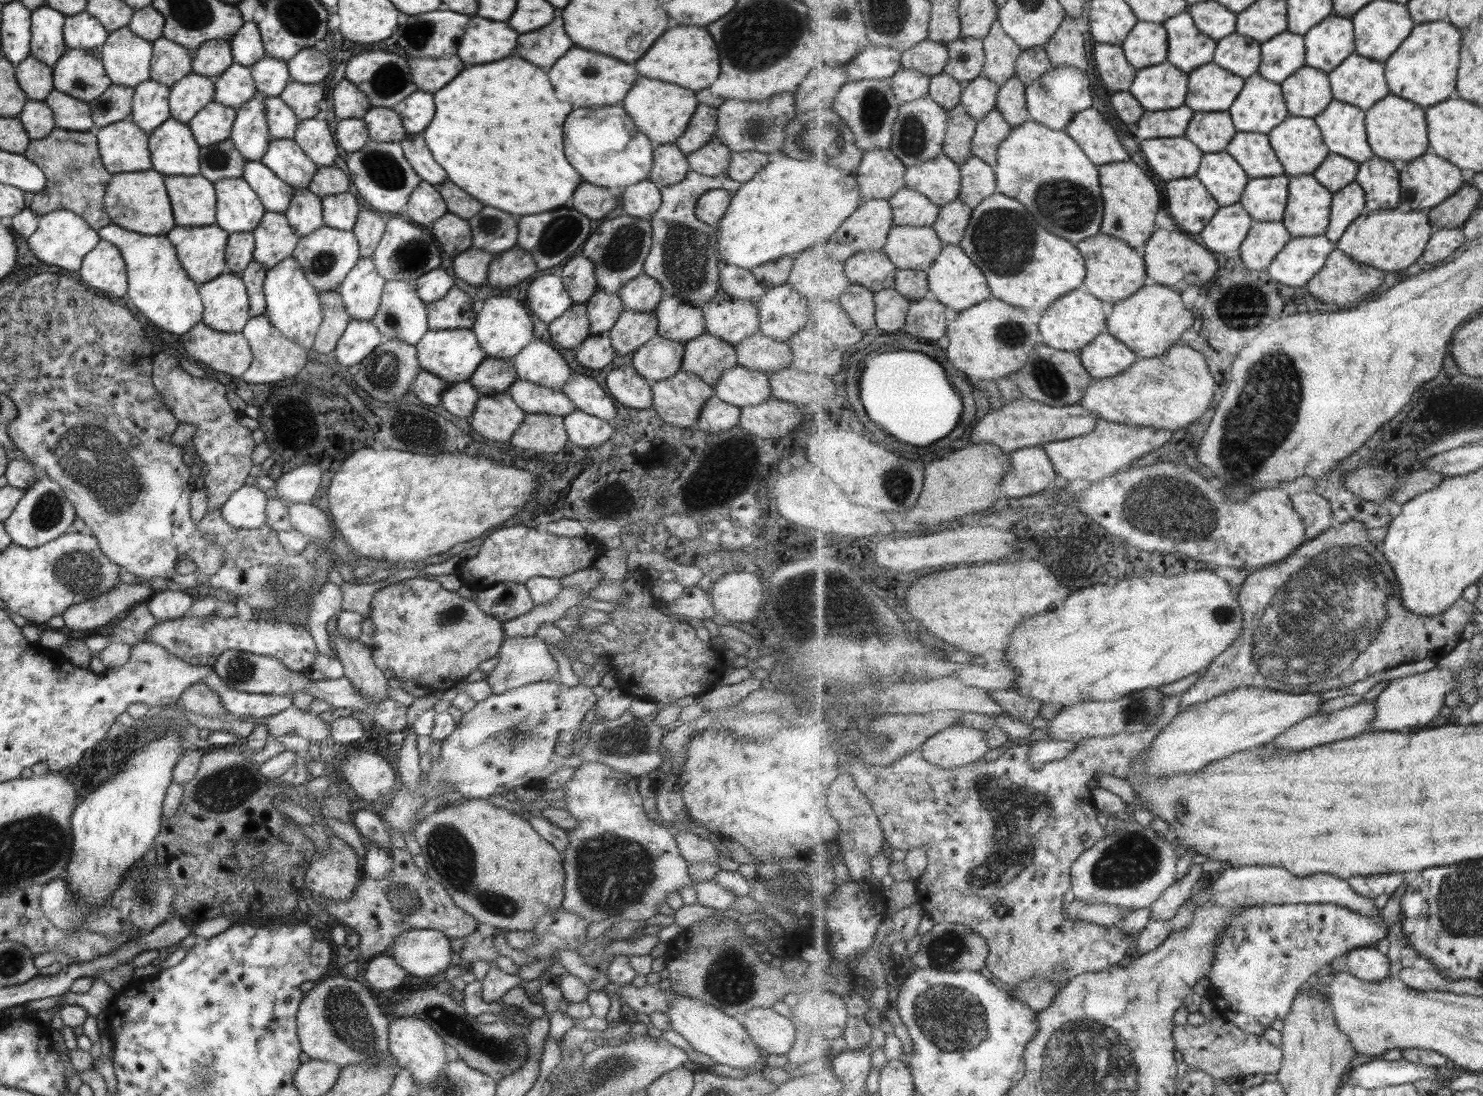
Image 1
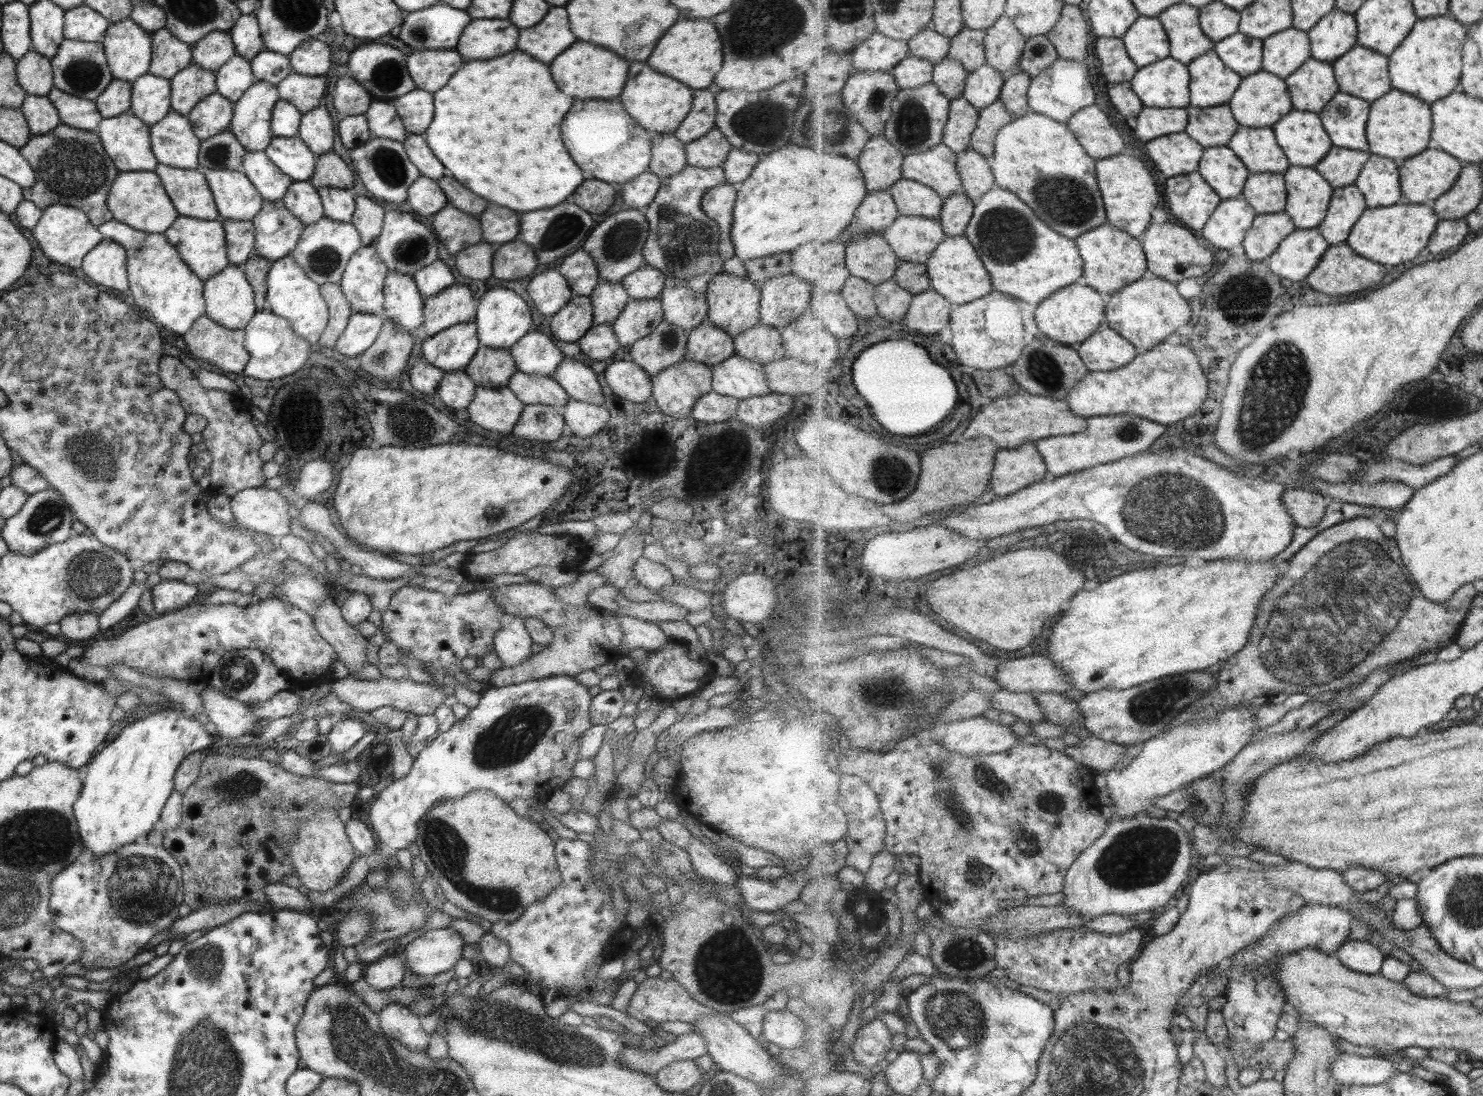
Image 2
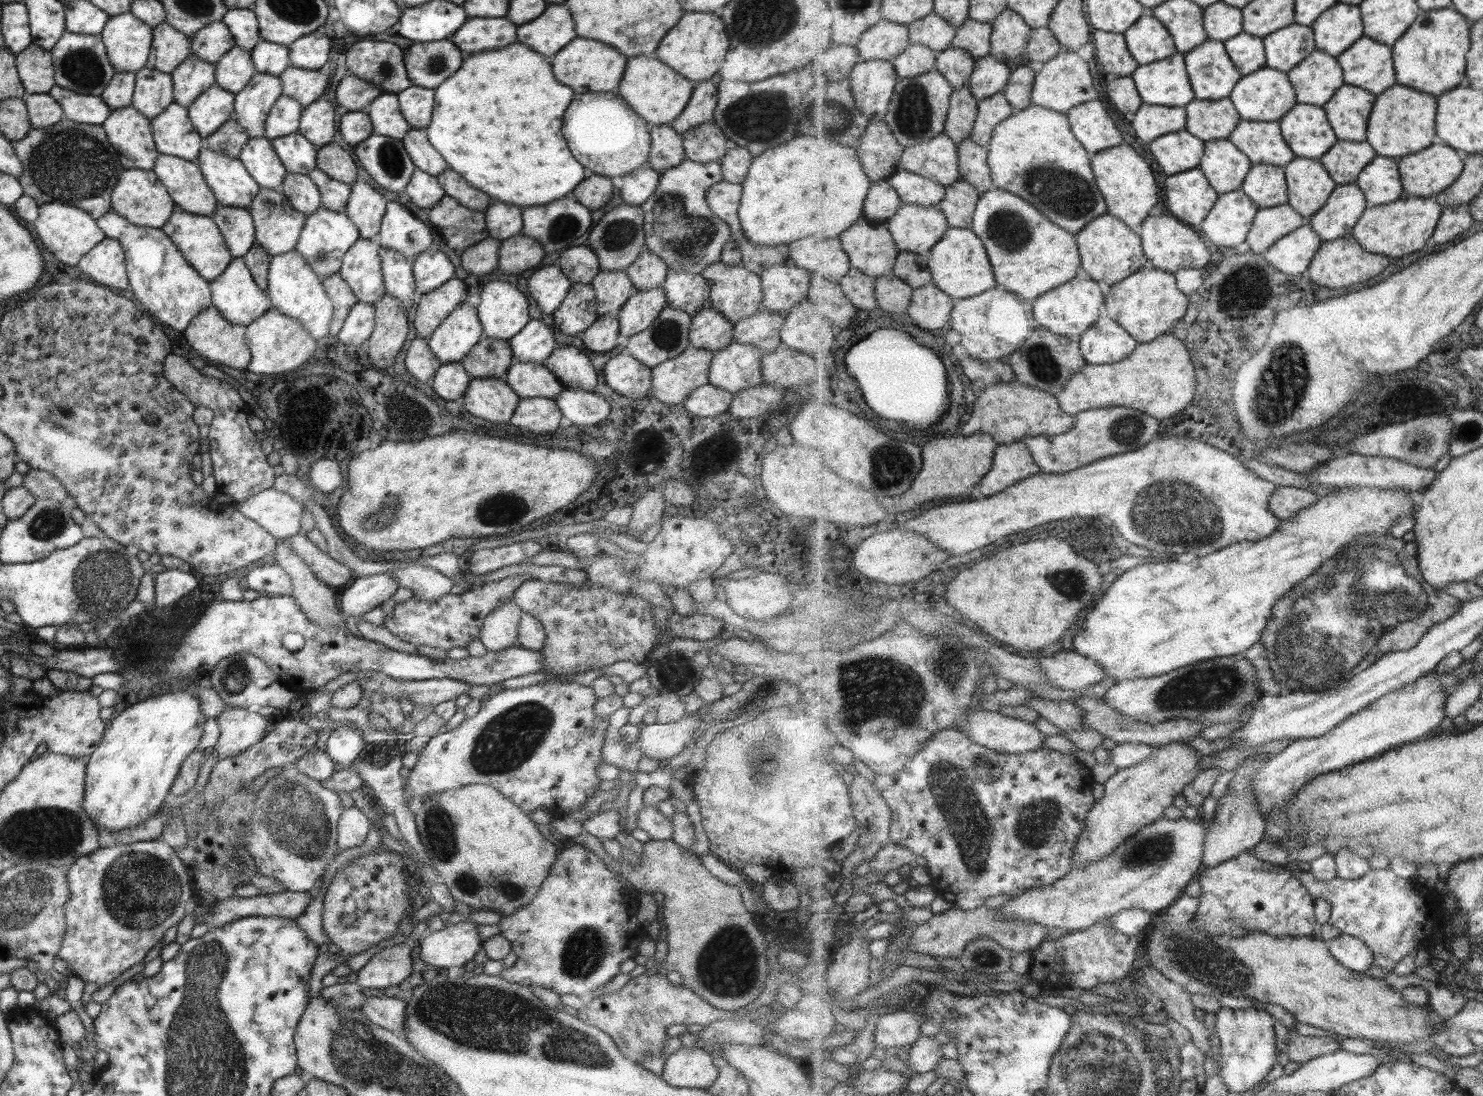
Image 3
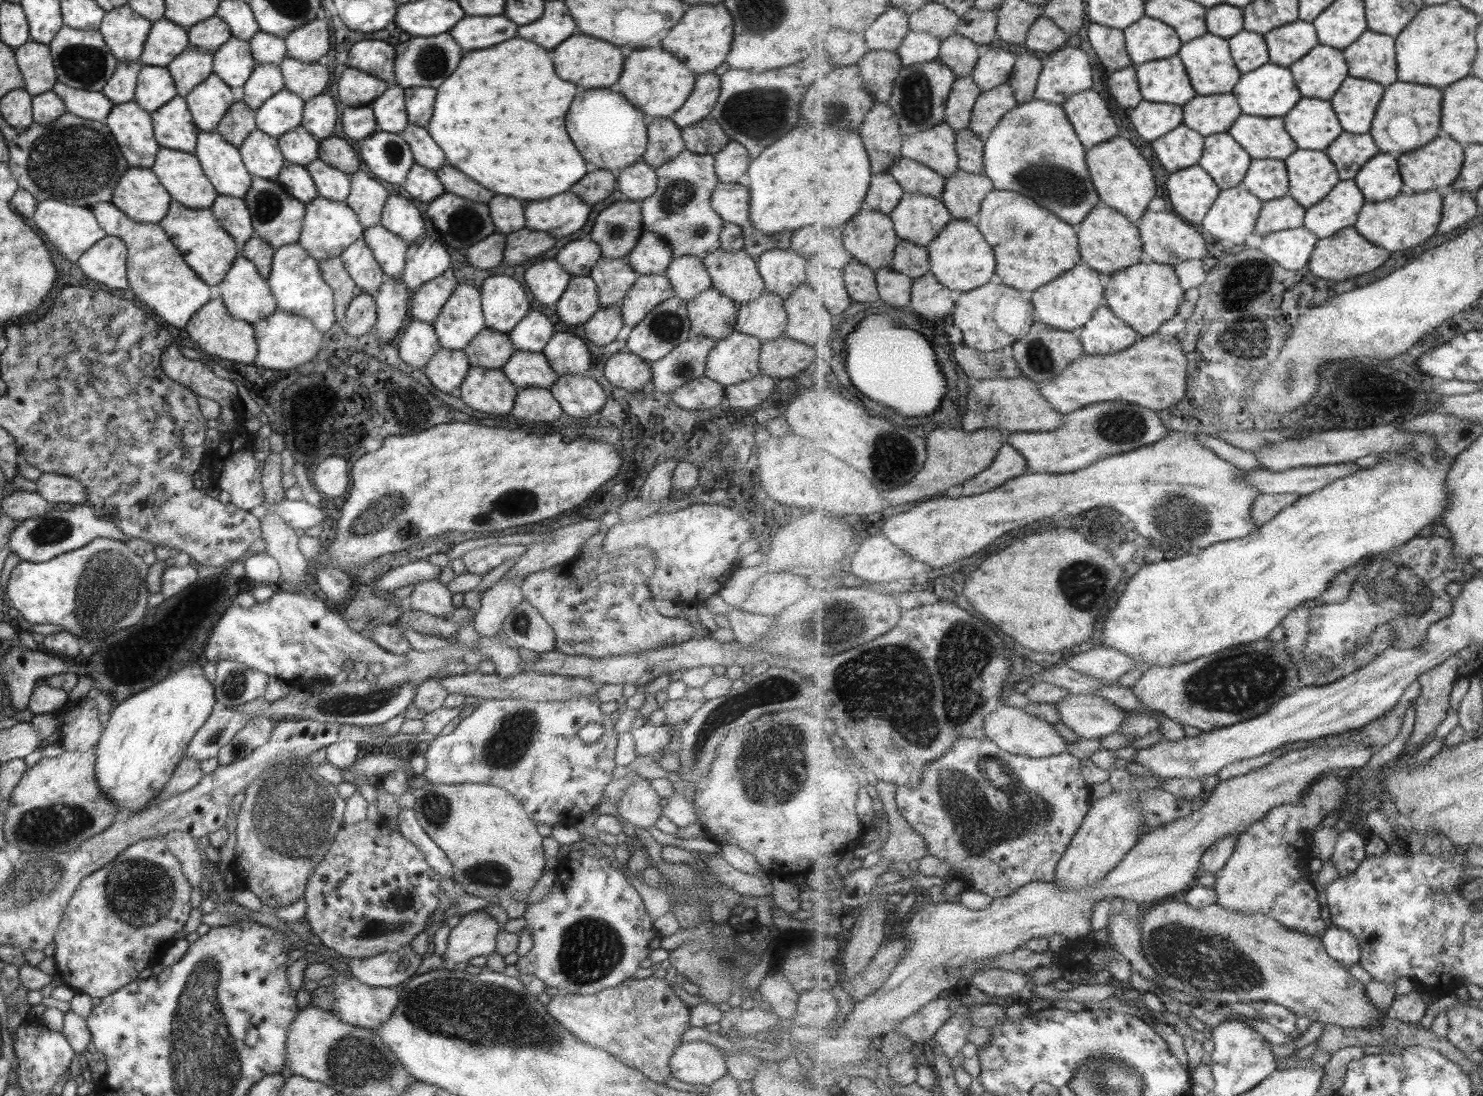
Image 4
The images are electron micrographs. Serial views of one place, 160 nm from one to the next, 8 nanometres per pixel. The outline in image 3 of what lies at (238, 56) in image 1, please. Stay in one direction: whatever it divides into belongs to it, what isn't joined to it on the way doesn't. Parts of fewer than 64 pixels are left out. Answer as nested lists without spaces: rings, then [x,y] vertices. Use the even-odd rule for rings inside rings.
[[[231,8],[223,15],[223,24],[233,37],[234,44],[250,52],[260,41],[255,14],[245,8]]]

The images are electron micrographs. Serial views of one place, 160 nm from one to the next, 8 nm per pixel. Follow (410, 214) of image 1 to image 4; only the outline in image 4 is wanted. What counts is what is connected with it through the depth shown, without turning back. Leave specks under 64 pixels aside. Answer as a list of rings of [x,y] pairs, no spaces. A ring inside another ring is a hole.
[[[413,163],[402,184],[409,196],[425,204],[444,193],[444,188],[433,170]]]

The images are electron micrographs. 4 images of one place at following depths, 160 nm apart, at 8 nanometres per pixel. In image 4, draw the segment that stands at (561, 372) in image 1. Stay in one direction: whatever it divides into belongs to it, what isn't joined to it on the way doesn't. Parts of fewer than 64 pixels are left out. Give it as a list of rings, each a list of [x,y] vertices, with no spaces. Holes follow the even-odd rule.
[[[530,310],[506,335],[515,351],[542,352],[554,335],[553,324],[542,313]]]

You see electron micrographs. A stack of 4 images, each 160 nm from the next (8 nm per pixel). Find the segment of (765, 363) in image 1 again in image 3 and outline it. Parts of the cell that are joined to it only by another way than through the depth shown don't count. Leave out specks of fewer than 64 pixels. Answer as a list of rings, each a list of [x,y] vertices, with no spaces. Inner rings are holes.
[[[765,307],[749,318],[742,318],[734,324],[732,340],[739,344],[750,344],[763,353],[773,352],[780,342],[780,328],[784,317]]]

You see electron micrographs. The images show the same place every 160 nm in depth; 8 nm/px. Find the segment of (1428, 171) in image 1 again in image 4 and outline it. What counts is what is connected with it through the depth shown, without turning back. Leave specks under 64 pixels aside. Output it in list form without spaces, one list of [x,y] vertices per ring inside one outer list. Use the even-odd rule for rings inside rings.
[[[1442,134],[1423,148],[1418,148],[1415,152],[1405,153],[1397,159],[1404,184],[1415,193],[1437,190],[1439,186],[1452,185],[1459,178],[1465,162],[1464,145],[1453,137]]]

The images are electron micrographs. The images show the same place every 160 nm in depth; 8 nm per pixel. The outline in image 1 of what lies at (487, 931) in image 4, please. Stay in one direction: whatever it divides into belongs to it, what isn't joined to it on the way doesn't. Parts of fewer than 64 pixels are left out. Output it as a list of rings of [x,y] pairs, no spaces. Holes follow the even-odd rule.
[[[407,930],[395,936],[387,953],[411,976],[433,976],[450,965],[449,941],[437,930]]]

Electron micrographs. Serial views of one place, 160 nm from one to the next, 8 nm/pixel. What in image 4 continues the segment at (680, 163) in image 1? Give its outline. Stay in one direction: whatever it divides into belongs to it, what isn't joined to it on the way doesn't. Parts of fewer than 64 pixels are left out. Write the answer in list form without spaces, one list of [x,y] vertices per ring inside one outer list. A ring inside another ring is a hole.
[[[669,117],[648,119],[646,133],[648,141],[642,160],[653,169],[675,158],[684,149],[680,128]]]

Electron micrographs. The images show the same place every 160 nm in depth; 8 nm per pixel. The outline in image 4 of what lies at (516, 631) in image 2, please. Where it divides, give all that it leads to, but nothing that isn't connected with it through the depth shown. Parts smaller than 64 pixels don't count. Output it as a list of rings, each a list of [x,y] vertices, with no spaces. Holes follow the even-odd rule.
[[[507,573],[480,594],[480,606],[474,613],[473,626],[480,636],[501,634],[504,618],[522,601],[521,588],[505,579]]]

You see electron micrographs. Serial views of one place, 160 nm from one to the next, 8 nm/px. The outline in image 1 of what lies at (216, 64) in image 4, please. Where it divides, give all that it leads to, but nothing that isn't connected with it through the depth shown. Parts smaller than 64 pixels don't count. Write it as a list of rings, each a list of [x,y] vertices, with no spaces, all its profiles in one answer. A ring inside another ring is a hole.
[[[232,62],[225,72],[215,78],[212,101],[237,110],[255,94],[256,89],[248,67]]]

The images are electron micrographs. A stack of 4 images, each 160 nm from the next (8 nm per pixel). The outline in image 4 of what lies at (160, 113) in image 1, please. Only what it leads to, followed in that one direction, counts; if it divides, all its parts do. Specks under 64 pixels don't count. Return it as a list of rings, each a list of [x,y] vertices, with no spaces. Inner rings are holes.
[[[142,65],[136,82],[135,104],[148,113],[157,110],[176,95],[173,80],[166,68]]]

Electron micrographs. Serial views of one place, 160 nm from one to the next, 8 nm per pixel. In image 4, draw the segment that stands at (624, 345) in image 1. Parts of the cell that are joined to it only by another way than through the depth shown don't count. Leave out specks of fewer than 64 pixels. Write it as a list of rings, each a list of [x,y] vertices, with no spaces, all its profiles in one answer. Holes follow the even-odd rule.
[[[662,274],[638,275],[619,306],[622,323],[637,326],[658,304],[674,296],[669,281]]]

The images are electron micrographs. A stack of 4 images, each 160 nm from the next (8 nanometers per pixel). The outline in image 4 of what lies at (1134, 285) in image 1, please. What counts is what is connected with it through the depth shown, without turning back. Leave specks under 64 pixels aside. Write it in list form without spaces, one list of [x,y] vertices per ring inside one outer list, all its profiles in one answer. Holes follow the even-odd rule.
[[[1100,203],[1087,218],[1078,226],[1080,238],[1080,254],[1082,264],[1094,268],[1098,272],[1111,276],[1123,268],[1129,268],[1141,262],[1144,242],[1140,228],[1129,220],[1128,216],[1121,214],[1109,205]]]

